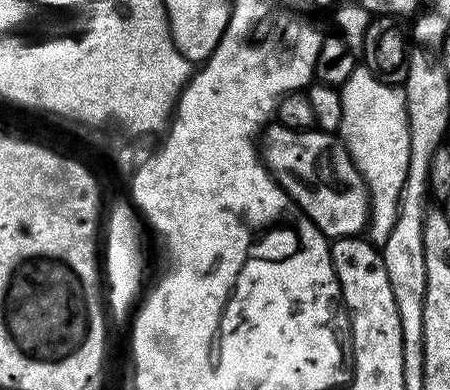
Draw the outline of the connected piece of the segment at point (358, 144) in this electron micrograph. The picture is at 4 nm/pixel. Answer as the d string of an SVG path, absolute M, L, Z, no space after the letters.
M357 66L339 91L343 102L339 136L345 141L353 165L361 171L365 187L369 190L371 223L367 236L374 245L380 246L387 242L397 217L401 187L410 164L410 130L405 118L405 94L400 87L384 84L372 76L364 66Z

